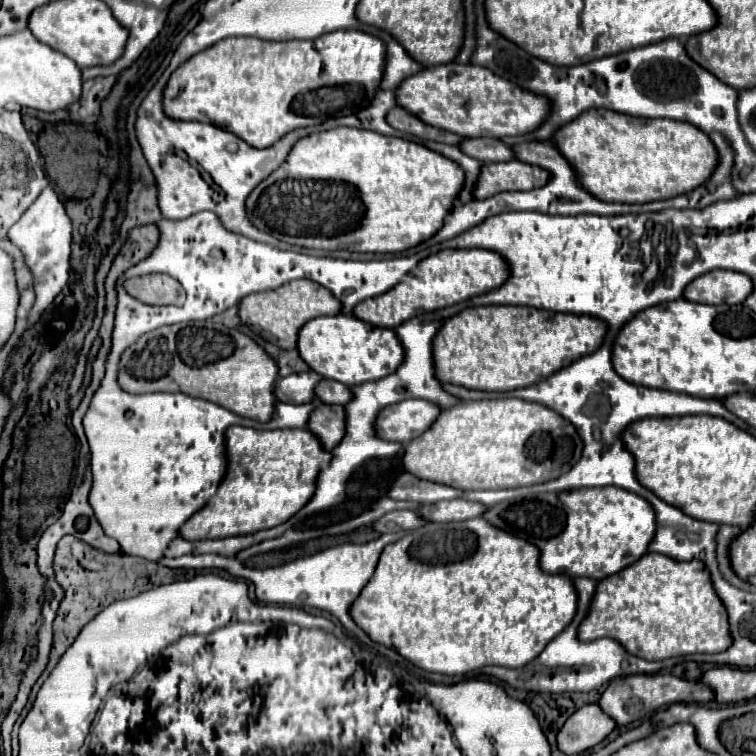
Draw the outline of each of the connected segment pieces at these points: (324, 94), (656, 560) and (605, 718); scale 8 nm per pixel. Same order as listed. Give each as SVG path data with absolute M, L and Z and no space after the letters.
M335 30L315 40L291 42L225 38L183 62L171 74L171 80L163 92L163 106L169 118L213 124L221 130L239 134L239 138L255 148L267 148L291 130L317 126L323 120L337 116L341 110L359 110L367 106L367 102L371 102L371 98L375 98L381 90L385 62L385 42L363 30Z
M647 552L639 562L627 566L627 570L621 570L619 574L613 574L611 578L599 582L589 614L579 626L579 640L581 638L583 640L613 638L621 642L629 654L645 660L665 660L665 658L685 656L695 652L715 654L731 646L727 608L717 596L715 586L711 582L711 574L705 568L705 564L699 560L681 562L655 552Z
M587 704L579 708L557 734L559 750L565 754L577 754L597 746L615 730L613 718L601 710L599 704Z

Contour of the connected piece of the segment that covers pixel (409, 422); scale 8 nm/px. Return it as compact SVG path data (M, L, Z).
M419 398L391 404L379 414L375 424L377 434L385 440L405 444L411 438L419 438L419 434L423 434L423 430L435 422L435 414L439 414L439 408Z

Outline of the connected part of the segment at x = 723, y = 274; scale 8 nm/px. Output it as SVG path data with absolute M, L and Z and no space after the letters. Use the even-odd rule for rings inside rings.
M711 270L695 278L687 288L683 298L703 304L743 304L753 292L753 280L741 272Z

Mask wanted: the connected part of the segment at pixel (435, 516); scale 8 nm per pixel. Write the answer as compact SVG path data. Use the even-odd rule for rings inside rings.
M441 500L435 504L423 504L421 514L431 522L455 522L455 520L471 520L483 516L487 510L485 504L469 502L469 500Z

